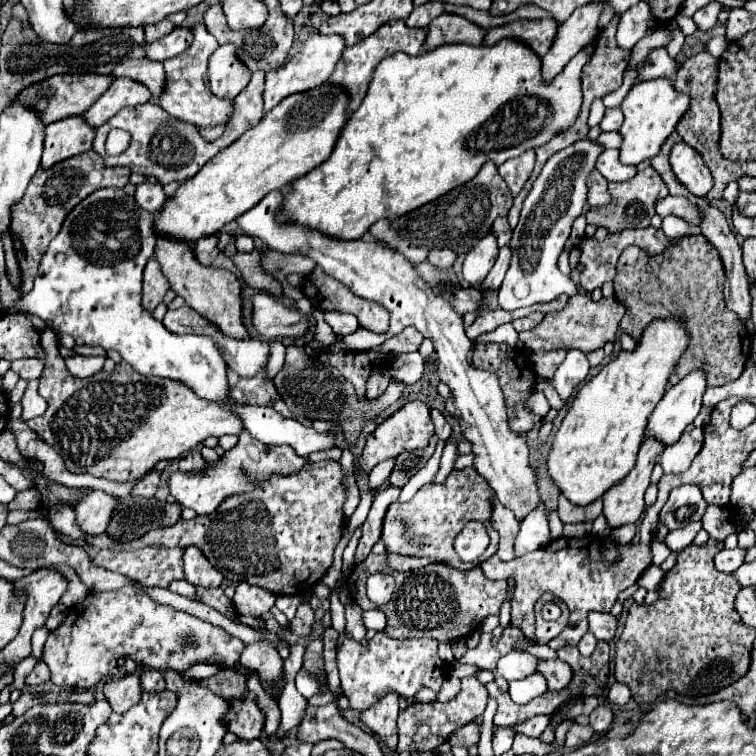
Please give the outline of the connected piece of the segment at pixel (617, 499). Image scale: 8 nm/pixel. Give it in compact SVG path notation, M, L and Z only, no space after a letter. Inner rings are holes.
M646 439L638 451L634 469L624 477L622 483L614 485L602 495L604 517L610 529L626 523L636 523L644 513L644 491L650 485L650 473L656 465L662 447L658 441Z

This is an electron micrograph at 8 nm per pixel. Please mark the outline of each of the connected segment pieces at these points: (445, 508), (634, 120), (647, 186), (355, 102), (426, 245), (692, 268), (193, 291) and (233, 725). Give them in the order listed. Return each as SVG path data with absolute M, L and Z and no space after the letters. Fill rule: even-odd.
M466 467L460 471L452 471L444 483L424 485L410 501L406 501L406 503L394 501L390 505L386 519L384 519L384 529L382 529L382 539L386 543L386 549L390 553L400 553L400 555L432 555L432 557L448 559L452 563L452 567L458 567L462 571L474 569L482 561L492 557L498 549L498 533L490 525L490 511L492 511L490 499L492 497L494 497L494 493L492 493L490 485L476 473L476 469ZM468 521L484 523L484 527L490 535L490 545L484 551L484 557L478 557L472 563L460 561L458 553L454 551L454 539Z
M666 77L636 83L620 105L620 109L624 113L624 123L618 129L618 133L622 135L620 163L638 165L644 159L652 159L660 151L660 147L668 139L668 135L676 129L676 123L688 109L688 103L690 103L688 95L678 93Z
M644 169L642 173L638 173L634 179L626 181L626 183L608 183L608 193L612 193L612 201L604 207L590 207L584 215L588 225L594 227L606 227L608 233L618 233L624 229L644 229L650 225L650 219L656 215L654 207L656 201L668 195L666 183L662 181L662 177L652 169Z
M394 21L394 23L388 23L388 25L382 25L376 33L372 33L370 37L362 39L360 43L344 49L340 61L336 63L336 69L332 71L332 75L328 77L328 85L338 85L342 87L346 93L348 93L348 111L356 111L358 105L362 103L364 95L366 95L366 89L368 89L368 81L372 77L372 71L374 67L388 55L392 53L408 53L408 55L420 55L422 51L422 45L424 45L424 39L426 39L426 33L422 29L408 29L404 25L404 21Z
M488 161L482 165L480 173L472 181L452 189L440 199L426 203L408 215L398 217L394 223L388 223L386 219L378 221L376 225L372 225L370 233L382 243L386 243L390 249L402 253L408 261L422 263L426 261L428 251L432 249L446 247L452 249L454 253L468 253L488 233L496 217L508 215L510 207L512 195L508 191L508 185L500 177L498 167L492 161Z
M690 235L666 249L662 255L648 257L638 247L628 247L620 255L614 277L614 293L626 305L620 329L636 343L652 319L676 317L690 335L688 349L676 363L670 385L686 377L692 369L704 369L708 387L726 385L738 379L750 359L750 335L746 325L724 303L724 265L718 251L704 235Z
M158 237L154 257L158 259L162 273L166 275L172 291L180 295L188 307L192 307L202 317L212 321L228 337L248 339L248 331L242 323L242 297L240 297L242 285L234 273L226 269L212 269L212 267L200 265L192 253L192 243L184 243L184 241Z
M246 691L242 697L228 699L228 713L224 715L226 729L238 739L258 739L264 727L266 715L256 703L256 693Z

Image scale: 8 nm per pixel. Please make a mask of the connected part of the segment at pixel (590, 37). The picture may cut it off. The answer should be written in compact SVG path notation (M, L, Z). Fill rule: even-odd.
M590 3L576 9L568 17L568 21L558 25L552 49L542 57L544 83L550 83L580 49L584 49L594 41L600 13L602 13L602 3Z

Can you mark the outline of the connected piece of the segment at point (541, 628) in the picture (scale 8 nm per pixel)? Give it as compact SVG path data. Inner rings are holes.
M544 595L536 603L536 637L538 637L538 643L548 643L552 637L558 637L566 625L568 625L568 609L566 609L566 605L562 601L554 599L552 595ZM548 601L556 603L562 609L562 615L556 621L546 621L542 617L542 605L548 603Z

